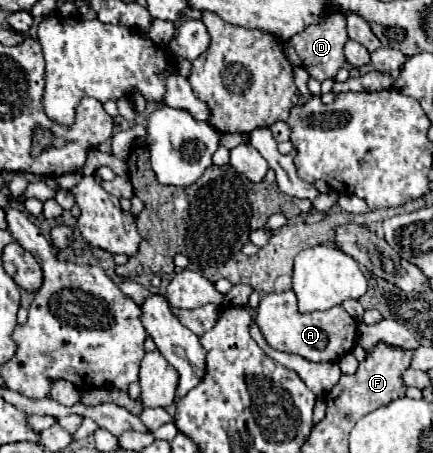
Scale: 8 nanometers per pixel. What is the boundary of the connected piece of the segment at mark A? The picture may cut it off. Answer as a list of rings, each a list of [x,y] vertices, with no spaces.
[[[292,290],[262,296],[256,310],[256,322],[270,348],[302,356],[308,362],[336,362],[356,346],[358,324],[342,306],[334,306],[324,312],[300,314],[296,308],[296,294]]]

